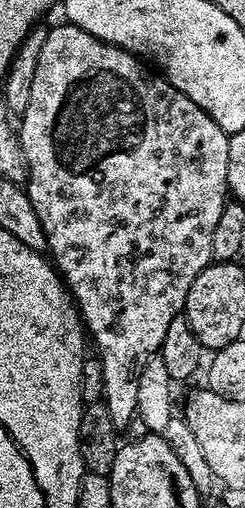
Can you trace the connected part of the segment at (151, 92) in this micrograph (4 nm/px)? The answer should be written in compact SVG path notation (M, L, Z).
M61 22L57 28L49 27L46 42L42 42L42 54L38 54L38 70L34 70L34 86L30 86L28 105L24 115L18 120L20 149L24 151L28 163L26 191L34 206L34 214L38 214L38 222L42 222L42 230L46 234L47 255L60 273L91 343L93 340L97 350L101 352L98 359L102 366L104 383L102 402L106 410L110 410L112 425L117 430L124 430L131 422L132 415L137 415L137 377L143 372L150 356L161 351L170 322L183 313L186 294L194 278L198 278L200 271L213 263L210 238L214 238L214 226L218 226L218 217L222 215L228 192L226 150L229 133L223 132L218 122L210 118L210 114L190 102L190 98L186 98L186 94L177 90L163 75L155 71L147 72L143 66L145 67L131 52L107 44L78 26Z

